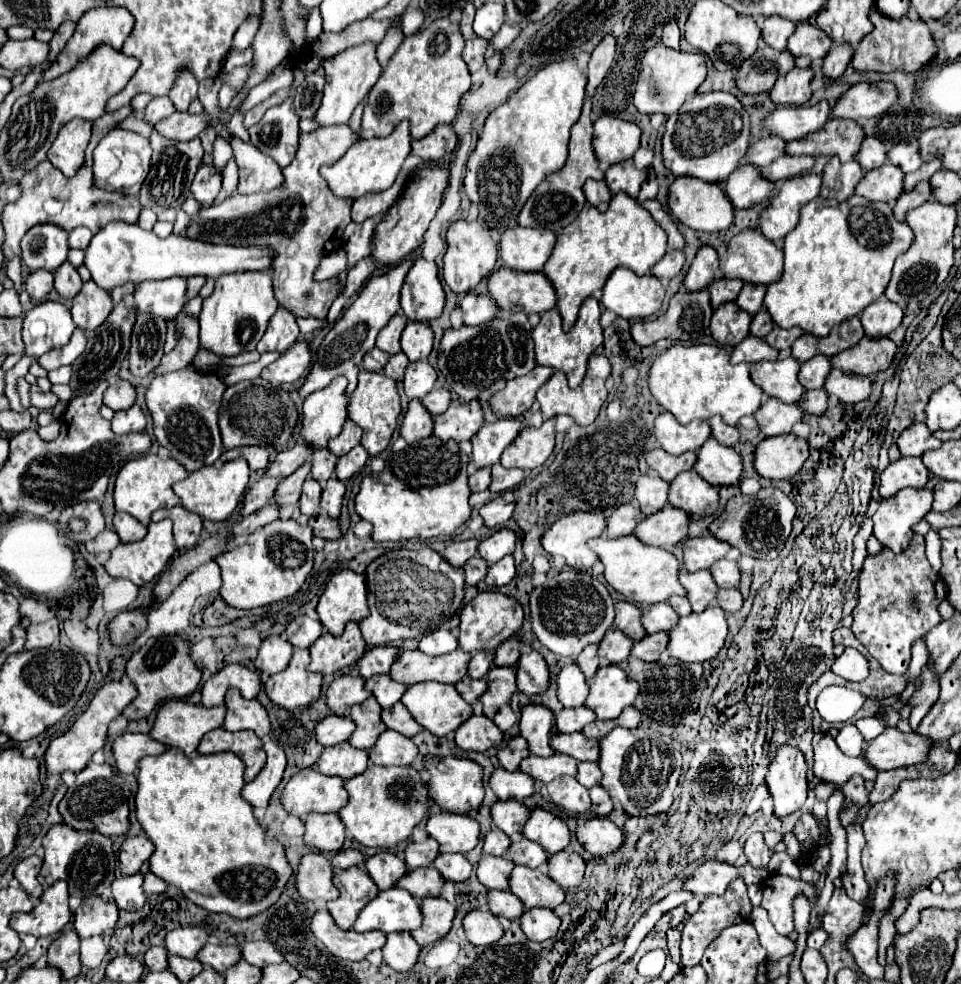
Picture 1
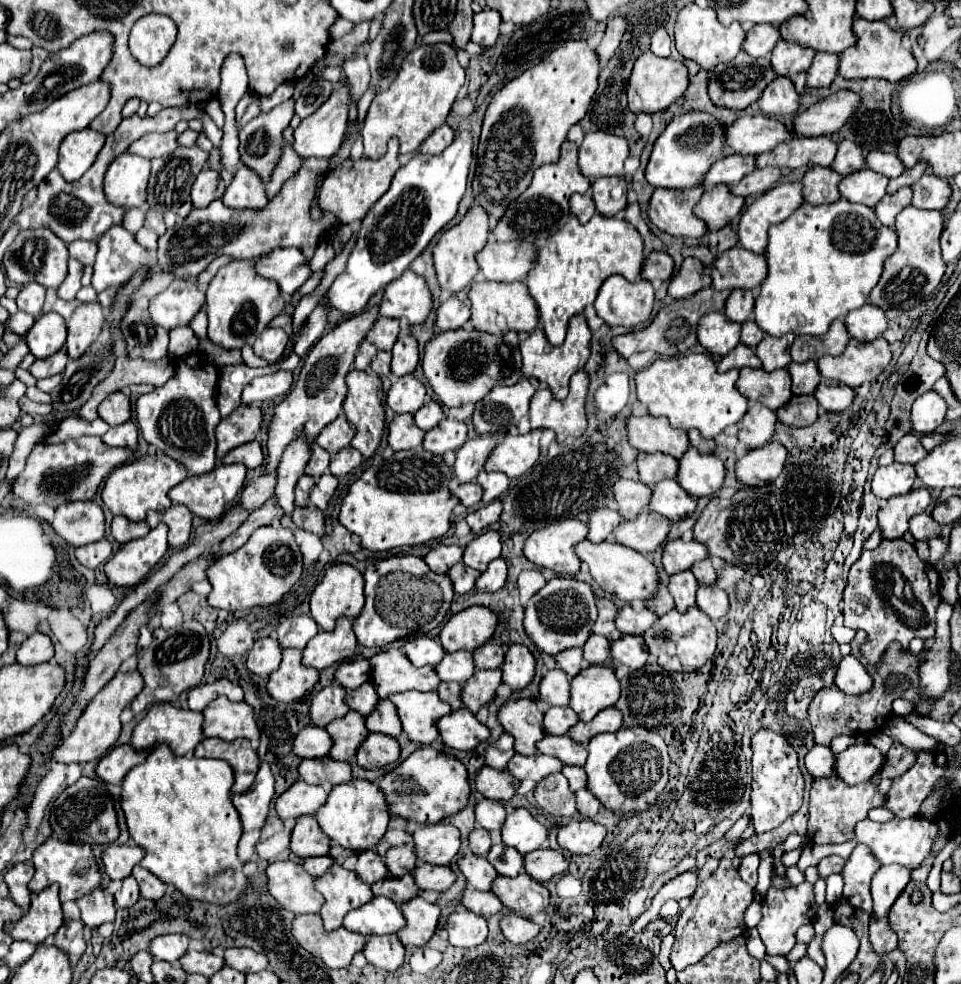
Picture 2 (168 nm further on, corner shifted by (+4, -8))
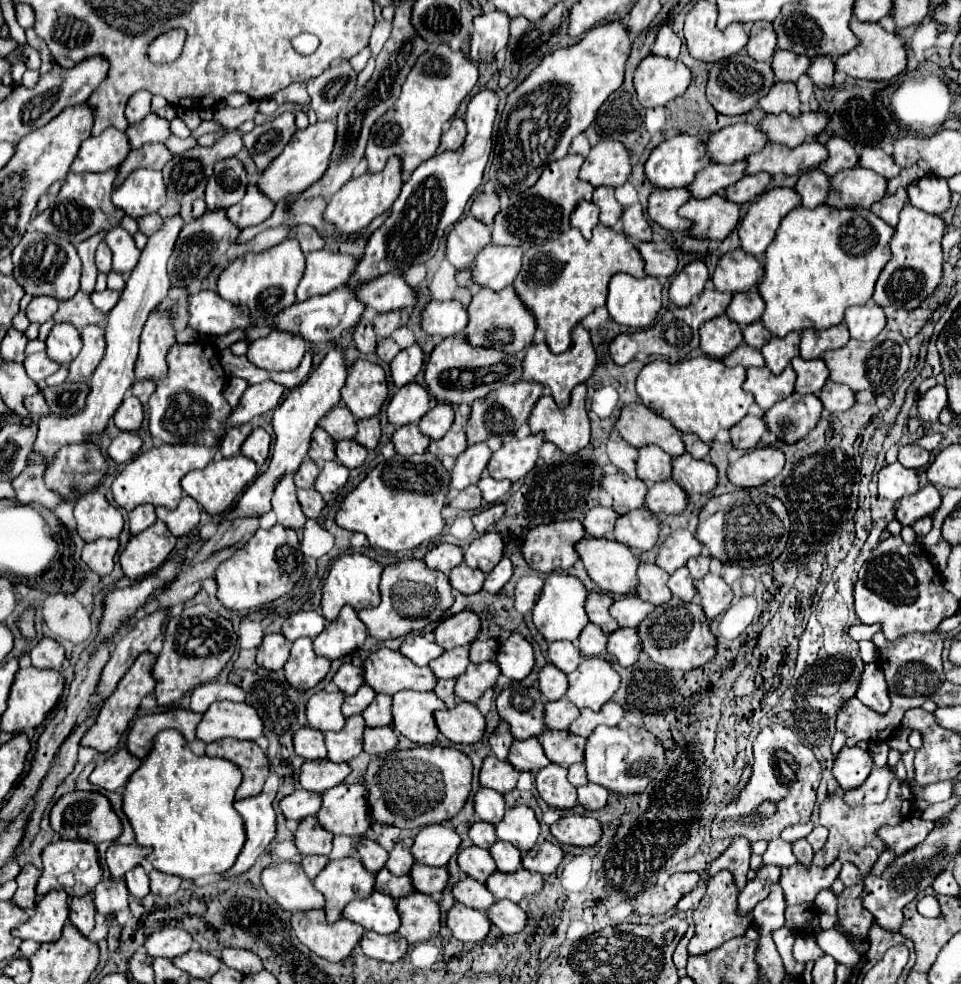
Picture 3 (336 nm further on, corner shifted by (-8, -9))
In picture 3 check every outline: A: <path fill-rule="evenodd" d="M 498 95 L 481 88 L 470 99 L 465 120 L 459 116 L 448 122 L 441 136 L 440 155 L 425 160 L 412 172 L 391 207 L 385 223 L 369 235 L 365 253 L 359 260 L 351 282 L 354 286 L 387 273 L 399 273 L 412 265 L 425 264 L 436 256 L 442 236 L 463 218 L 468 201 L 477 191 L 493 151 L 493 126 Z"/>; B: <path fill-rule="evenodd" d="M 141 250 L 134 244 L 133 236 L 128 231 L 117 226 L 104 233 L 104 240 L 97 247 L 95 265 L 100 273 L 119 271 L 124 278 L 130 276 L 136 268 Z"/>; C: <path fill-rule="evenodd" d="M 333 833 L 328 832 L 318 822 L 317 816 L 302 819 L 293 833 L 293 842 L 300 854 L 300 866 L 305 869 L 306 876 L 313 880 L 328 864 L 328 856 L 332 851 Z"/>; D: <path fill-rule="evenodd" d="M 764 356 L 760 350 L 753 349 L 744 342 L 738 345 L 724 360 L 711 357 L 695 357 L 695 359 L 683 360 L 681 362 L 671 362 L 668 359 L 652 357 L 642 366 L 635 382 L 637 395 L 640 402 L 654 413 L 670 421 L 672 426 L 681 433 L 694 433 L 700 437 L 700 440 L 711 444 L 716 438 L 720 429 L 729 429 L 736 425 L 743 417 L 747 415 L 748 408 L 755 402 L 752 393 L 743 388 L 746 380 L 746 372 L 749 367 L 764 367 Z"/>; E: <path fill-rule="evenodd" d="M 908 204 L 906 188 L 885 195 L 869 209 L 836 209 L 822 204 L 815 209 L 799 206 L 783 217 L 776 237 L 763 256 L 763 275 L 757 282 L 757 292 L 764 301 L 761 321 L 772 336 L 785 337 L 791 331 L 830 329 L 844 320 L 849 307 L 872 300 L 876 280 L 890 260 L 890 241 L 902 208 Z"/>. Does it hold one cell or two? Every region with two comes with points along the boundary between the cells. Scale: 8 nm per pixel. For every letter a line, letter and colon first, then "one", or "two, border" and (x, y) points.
A: two, border (465, 120), (467, 132), (464, 142), (455, 150), (444, 150), (442, 152)
B: two, border (104, 239), (112, 254), (112, 269)
C: two, border (327, 856), (324, 854), (307, 854), (300, 857)
D: two, border (723, 360), (722, 362), (728, 367), (740, 365), (747, 369)
E: two, border (868, 209), (881, 218), (893, 228)

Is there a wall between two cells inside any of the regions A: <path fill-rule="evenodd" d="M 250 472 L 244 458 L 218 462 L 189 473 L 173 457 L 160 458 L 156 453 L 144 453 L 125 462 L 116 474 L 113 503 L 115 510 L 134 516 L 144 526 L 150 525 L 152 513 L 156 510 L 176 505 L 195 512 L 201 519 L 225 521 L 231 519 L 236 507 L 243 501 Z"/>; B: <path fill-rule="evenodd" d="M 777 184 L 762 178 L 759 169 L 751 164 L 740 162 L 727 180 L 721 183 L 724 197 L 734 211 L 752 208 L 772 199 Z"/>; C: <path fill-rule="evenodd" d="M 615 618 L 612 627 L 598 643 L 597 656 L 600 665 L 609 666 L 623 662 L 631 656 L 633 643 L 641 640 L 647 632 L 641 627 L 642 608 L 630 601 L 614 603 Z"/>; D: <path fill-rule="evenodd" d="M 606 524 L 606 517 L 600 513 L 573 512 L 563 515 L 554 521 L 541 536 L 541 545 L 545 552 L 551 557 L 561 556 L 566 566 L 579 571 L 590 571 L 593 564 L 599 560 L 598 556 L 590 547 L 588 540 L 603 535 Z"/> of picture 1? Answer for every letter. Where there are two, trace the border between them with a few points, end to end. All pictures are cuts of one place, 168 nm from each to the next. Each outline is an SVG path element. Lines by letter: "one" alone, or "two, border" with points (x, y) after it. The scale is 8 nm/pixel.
A: two, border (189, 475), (178, 480), (171, 487), (181, 504)
B: one
C: two, border (612, 627), (620, 630), (633, 642)
D: one

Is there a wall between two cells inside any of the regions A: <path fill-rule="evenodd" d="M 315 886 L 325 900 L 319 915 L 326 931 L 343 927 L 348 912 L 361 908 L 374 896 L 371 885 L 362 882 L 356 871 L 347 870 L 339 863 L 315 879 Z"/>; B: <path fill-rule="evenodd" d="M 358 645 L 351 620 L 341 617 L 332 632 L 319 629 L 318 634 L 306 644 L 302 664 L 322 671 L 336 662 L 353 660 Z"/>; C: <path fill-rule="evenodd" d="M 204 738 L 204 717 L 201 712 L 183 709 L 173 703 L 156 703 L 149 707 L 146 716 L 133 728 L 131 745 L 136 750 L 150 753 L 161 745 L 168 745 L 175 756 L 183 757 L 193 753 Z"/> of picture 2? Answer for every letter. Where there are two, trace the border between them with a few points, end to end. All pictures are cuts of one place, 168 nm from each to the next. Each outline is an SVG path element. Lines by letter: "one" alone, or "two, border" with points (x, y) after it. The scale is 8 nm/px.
A: one
B: one
C: one

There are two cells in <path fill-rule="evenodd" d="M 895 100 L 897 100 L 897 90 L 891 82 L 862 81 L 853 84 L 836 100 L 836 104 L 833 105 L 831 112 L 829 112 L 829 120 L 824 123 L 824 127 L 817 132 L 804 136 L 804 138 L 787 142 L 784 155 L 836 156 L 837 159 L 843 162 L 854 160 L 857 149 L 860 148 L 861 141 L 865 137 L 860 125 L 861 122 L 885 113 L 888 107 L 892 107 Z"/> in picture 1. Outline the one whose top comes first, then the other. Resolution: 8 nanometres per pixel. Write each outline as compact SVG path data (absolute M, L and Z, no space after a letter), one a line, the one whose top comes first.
M862 81L853 84L836 100L828 119L850 119L861 124L885 113L897 100L894 84L887 81Z
M829 119L817 132L787 142L784 155L836 156L840 161L851 161L855 159L864 137L859 123L850 119Z

